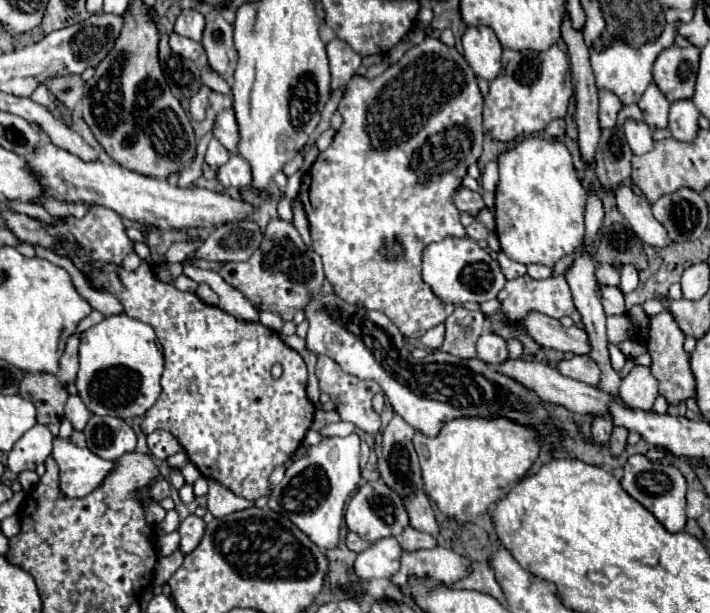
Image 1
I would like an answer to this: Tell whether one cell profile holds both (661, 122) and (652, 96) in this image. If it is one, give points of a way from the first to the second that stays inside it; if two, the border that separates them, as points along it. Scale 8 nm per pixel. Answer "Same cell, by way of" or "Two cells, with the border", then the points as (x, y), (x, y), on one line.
Same cell, by way of (654, 109)

